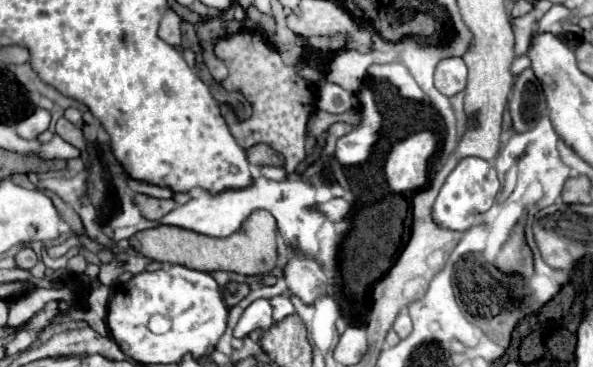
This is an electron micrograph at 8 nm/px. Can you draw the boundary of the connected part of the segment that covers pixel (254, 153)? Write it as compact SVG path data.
M264 143L248 147L246 155L248 155L248 161L254 163L254 165L274 165L274 167L282 167L284 165L282 155L276 153L272 147L264 145Z

